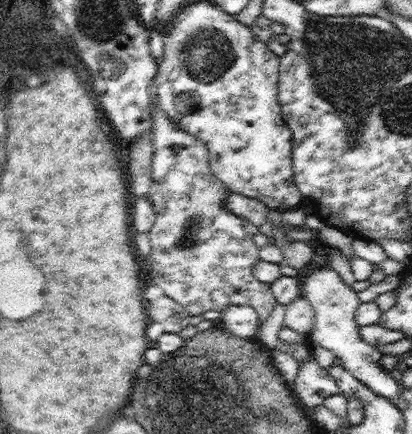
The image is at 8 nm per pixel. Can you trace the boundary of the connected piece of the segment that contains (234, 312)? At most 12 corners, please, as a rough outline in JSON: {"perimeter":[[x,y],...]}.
{"perimeter":[[231,304],[219,310],[217,324],[229,334],[251,338],[259,314],[251,306]]}

